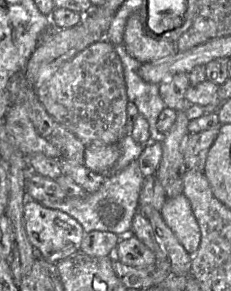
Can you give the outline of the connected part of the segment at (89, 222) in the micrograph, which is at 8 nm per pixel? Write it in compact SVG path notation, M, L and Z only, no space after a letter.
M131 162L122 171L106 178L101 187L94 193L84 197L66 197L63 201L41 203L52 209L59 209L75 218L85 232L94 230L113 232L120 237L131 233L133 217L137 211L139 197L145 177L140 172L138 162Z

